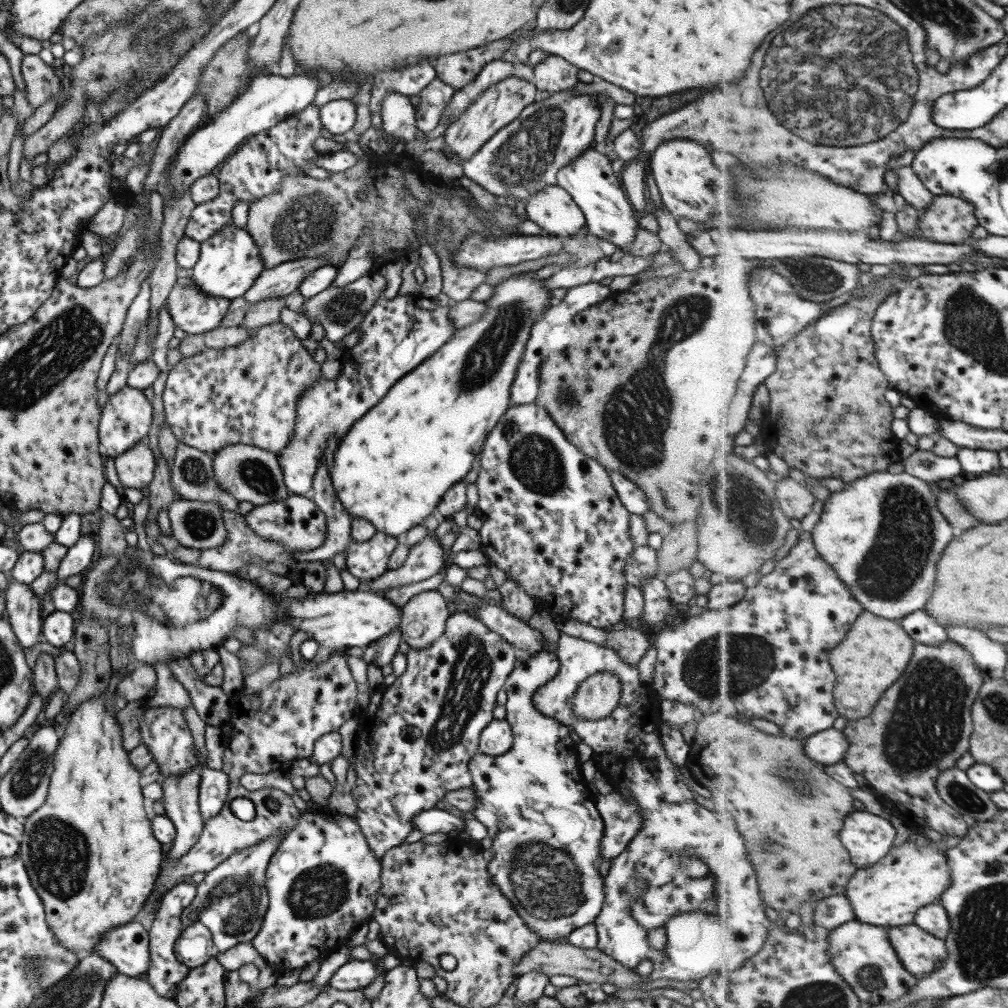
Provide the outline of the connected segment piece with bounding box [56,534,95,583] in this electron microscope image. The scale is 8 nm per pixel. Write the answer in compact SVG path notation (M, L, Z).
M87 534L80 536L80 538L67 548L65 556L61 558L59 566L57 567L57 583L63 583L63 580L73 576L73 574L82 573L87 564L91 562L93 557L95 542L91 535Z

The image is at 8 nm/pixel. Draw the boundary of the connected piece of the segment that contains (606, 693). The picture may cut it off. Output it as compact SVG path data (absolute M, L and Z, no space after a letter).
M595 672L577 684L571 698L571 713L583 720L599 720L609 716L620 698L621 683L615 674Z

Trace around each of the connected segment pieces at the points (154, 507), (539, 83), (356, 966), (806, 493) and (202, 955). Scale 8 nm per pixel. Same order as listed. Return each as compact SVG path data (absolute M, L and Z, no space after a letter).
M161 457L156 464L151 482L148 484L149 509L146 519L149 523L157 523L157 512L168 510L168 506L175 500L171 485L169 485L169 470L166 461Z
M548 54L533 67L532 83L537 90L550 93L570 89L578 82L577 69L564 58Z
M349 959L331 974L327 984L340 991L363 989L375 979L375 975L377 970L371 960Z
M783 478L777 482L775 495L783 512L788 517L801 521L813 512L813 504L817 504L817 500L813 497L815 492L808 484L803 486L791 478Z
M195 923L187 926L175 940L173 952L177 960L190 969L201 966L215 954L211 934L205 926Z

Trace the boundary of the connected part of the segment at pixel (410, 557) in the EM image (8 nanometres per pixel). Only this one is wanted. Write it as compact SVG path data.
M433 532L428 533L421 542L409 547L409 552L401 566L385 571L369 583L369 591L381 593L389 588L399 588L405 584L415 584L433 576L446 564L443 548Z

